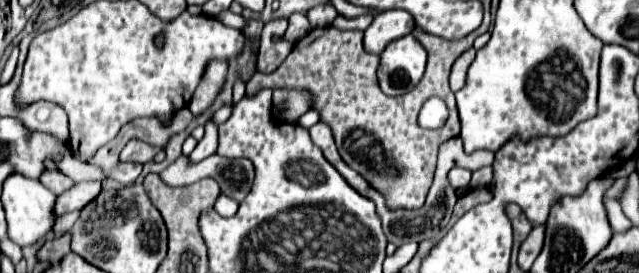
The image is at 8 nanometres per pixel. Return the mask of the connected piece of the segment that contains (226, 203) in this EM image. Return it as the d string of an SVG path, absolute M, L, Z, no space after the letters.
M219 195L217 199L219 203L215 205L215 211L221 215L221 217L233 217L237 213L237 203L231 199L231 197L225 197L225 195Z

